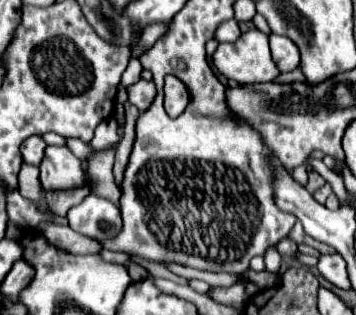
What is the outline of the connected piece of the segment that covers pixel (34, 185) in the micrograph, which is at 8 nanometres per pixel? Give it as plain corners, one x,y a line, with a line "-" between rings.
22,165
20,175
18,175
18,185
20,185
20,193
26,199
36,201
40,207
46,209
46,203
42,199
42,191
40,191
40,181
38,181
38,167
32,165

